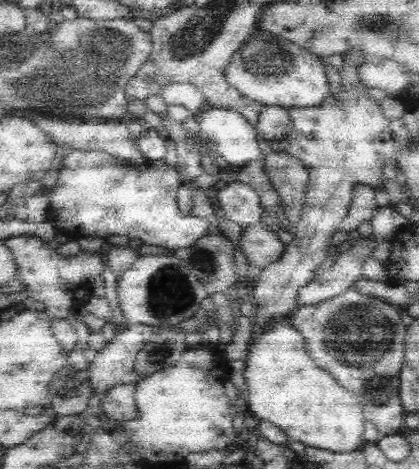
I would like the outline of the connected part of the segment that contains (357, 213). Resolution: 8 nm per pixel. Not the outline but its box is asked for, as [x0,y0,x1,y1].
[337,183,377,235]

